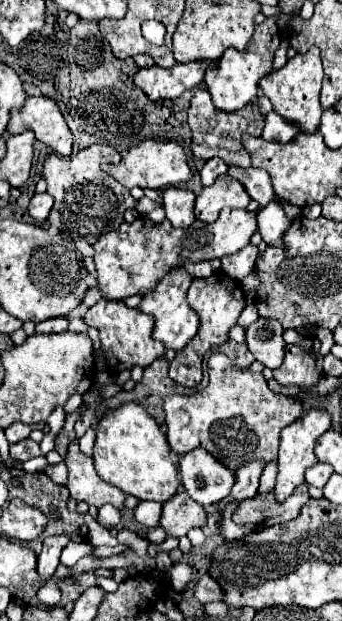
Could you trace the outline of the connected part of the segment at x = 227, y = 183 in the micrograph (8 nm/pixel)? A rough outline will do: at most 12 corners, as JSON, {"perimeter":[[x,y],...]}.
{"perimeter":[[221,175],[197,197],[195,215],[211,223],[221,209],[245,209],[251,197]]}

